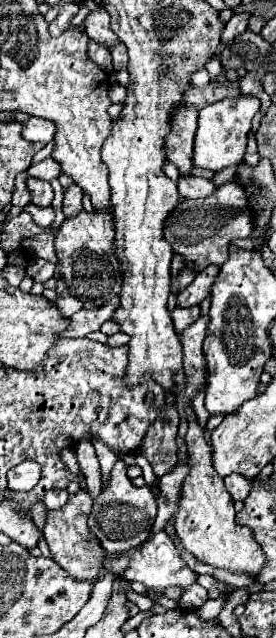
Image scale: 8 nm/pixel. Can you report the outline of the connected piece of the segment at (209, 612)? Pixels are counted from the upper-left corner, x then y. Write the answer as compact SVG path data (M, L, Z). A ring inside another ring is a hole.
M223 593L218 599L208 599L201 607L198 608L201 618L204 620L216 619L223 608L227 597L229 597L229 593Z

